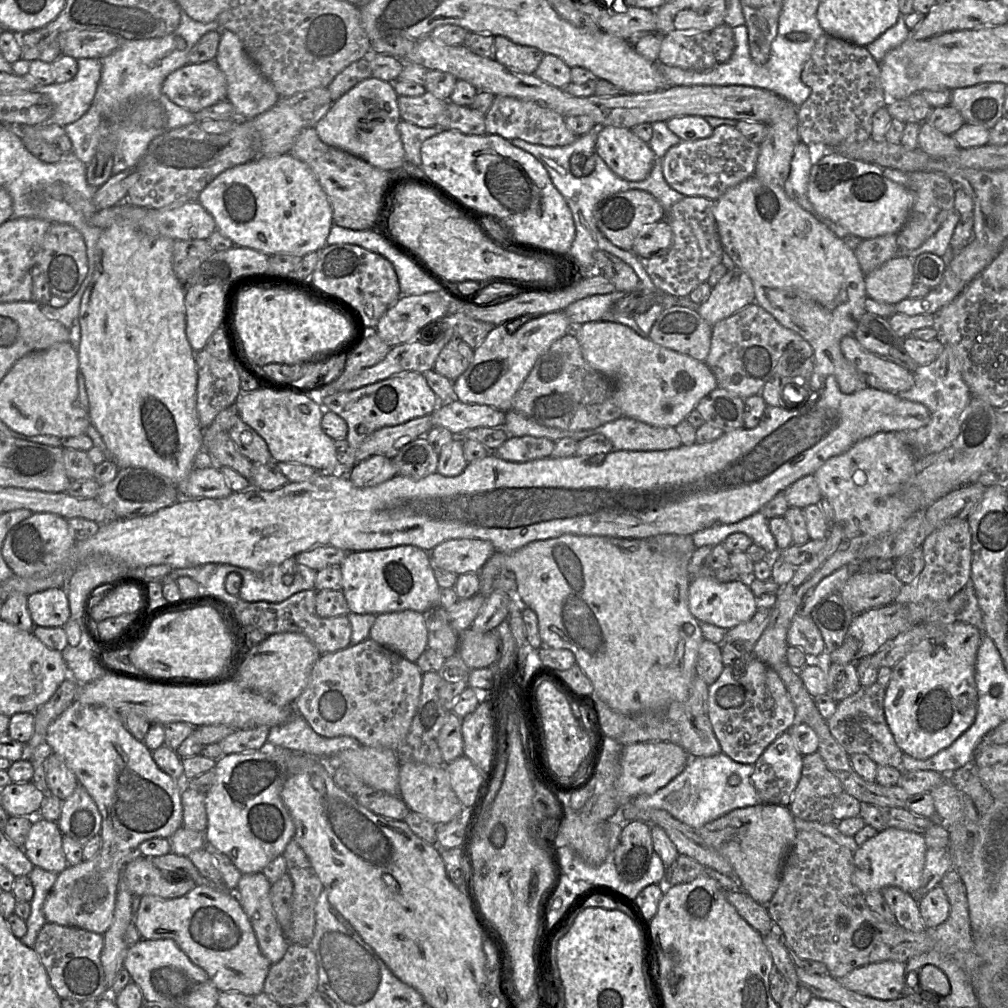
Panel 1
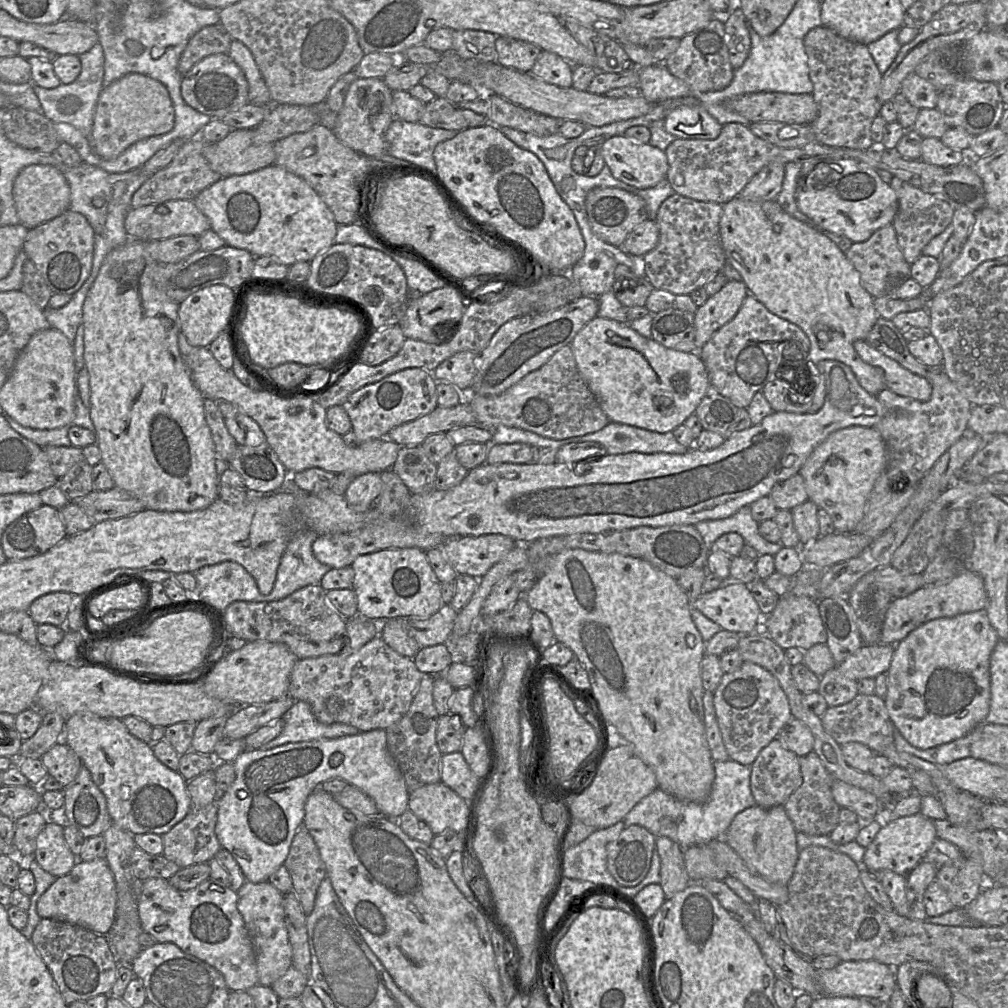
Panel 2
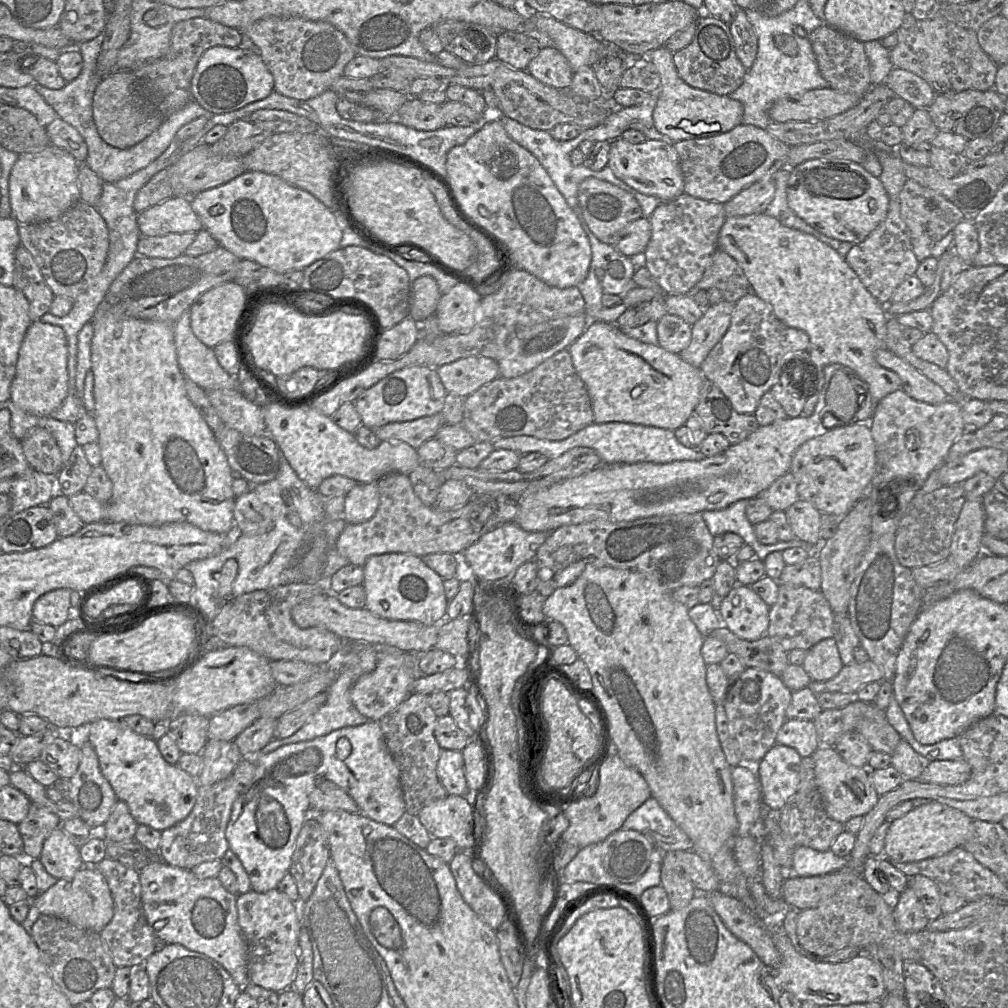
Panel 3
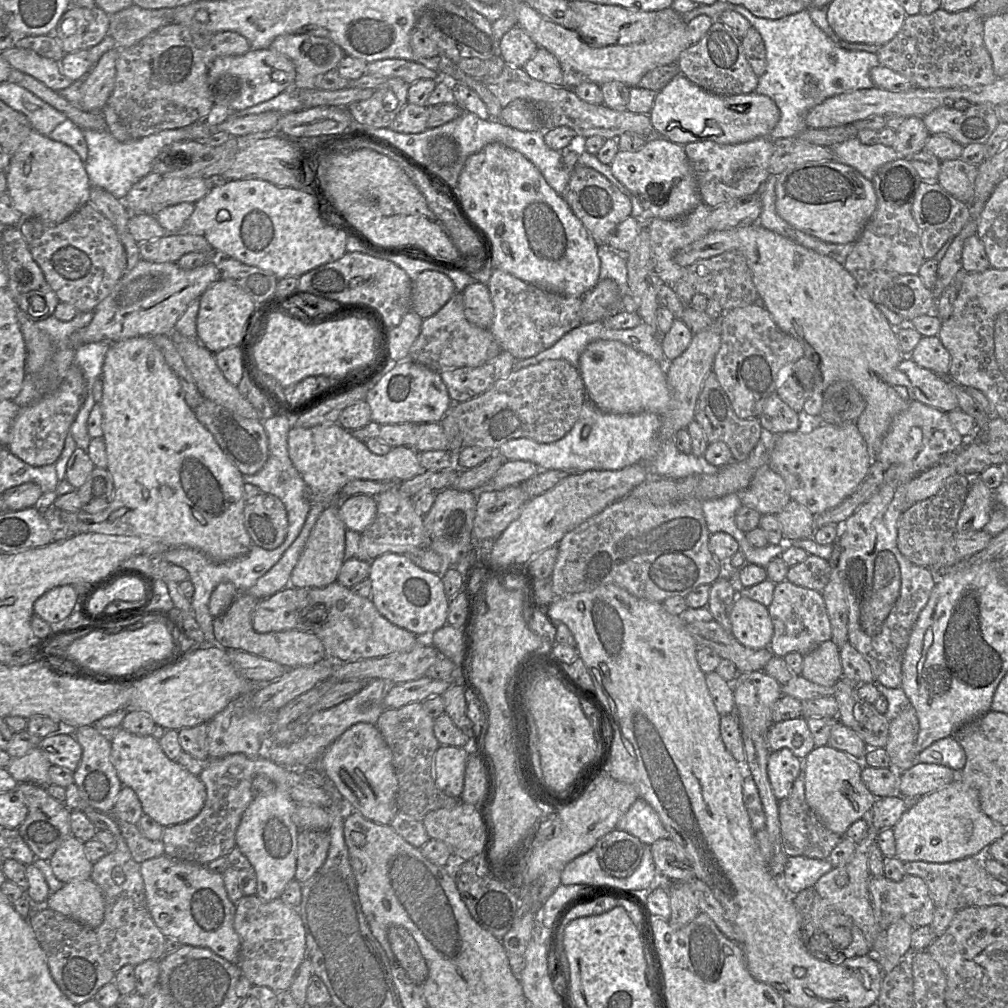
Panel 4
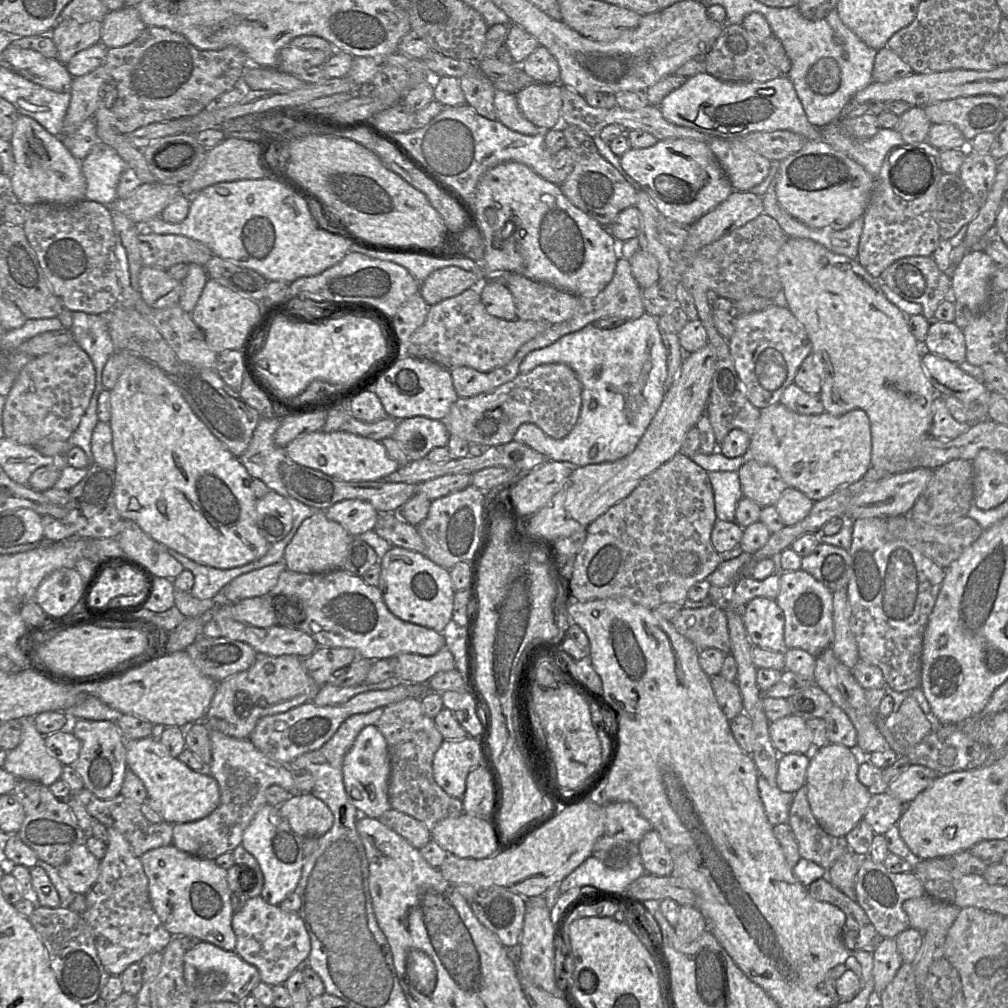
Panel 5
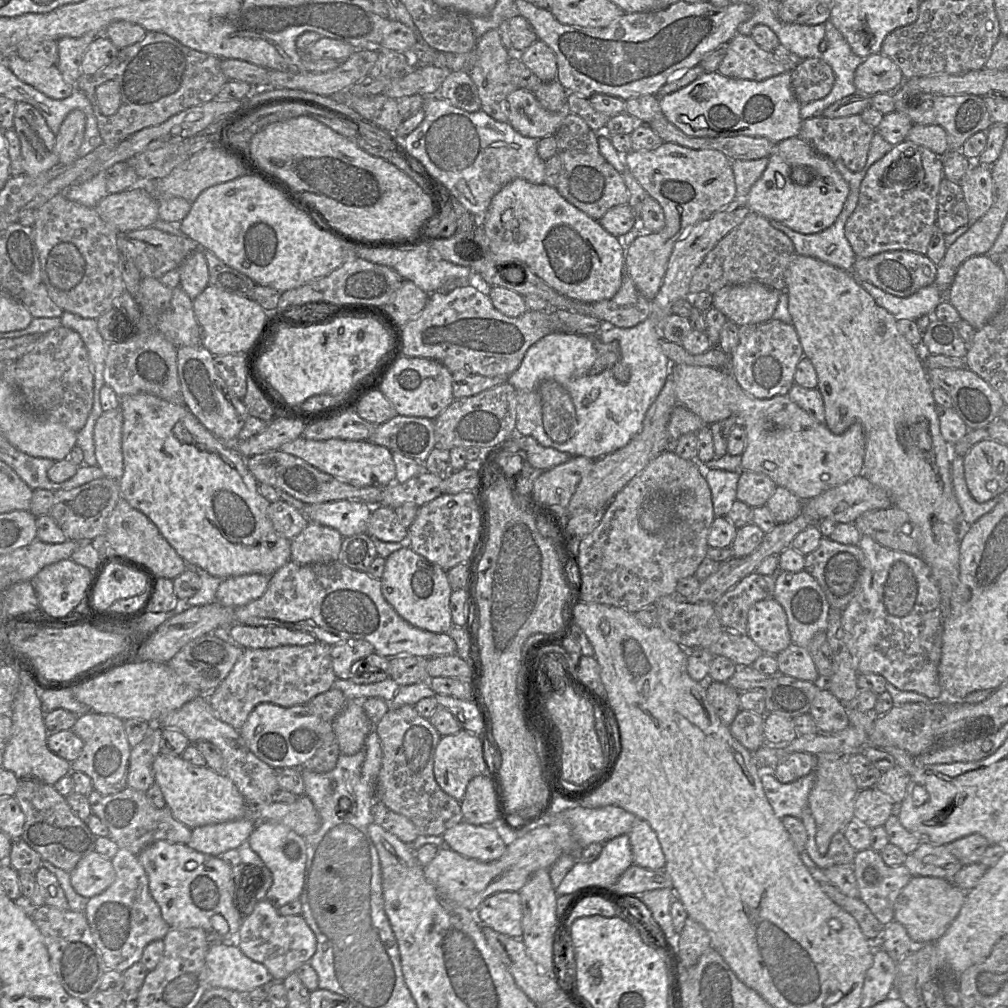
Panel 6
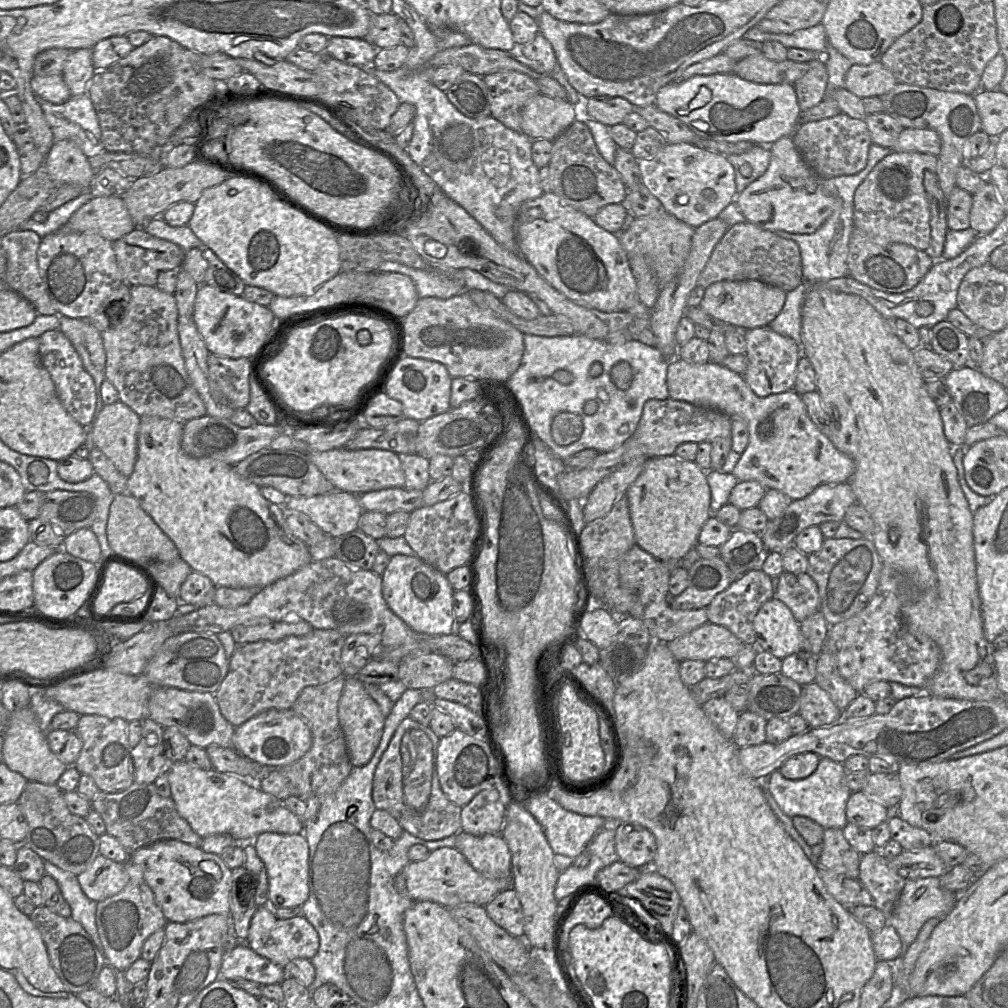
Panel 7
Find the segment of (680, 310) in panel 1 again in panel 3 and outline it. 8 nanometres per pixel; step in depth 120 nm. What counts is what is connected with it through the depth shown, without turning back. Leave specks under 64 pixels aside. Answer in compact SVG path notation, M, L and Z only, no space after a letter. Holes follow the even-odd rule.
M666 313L657 321L658 345L673 354L685 350L692 336L692 326L682 318Z

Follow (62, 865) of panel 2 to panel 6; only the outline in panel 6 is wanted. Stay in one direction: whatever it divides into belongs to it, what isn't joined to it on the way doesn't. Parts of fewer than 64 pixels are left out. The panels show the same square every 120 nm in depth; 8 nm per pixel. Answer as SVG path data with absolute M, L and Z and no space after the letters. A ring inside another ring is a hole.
M96 851L83 857L69 874L72 887L85 898L102 893L115 880L111 859Z

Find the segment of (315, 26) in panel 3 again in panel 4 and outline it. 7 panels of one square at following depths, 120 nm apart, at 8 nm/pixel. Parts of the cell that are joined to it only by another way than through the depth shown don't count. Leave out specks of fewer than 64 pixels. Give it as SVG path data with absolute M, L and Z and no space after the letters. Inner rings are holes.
M304 33L277 36L269 47L293 62L295 90L315 88L316 76L336 69L346 55L329 38Z

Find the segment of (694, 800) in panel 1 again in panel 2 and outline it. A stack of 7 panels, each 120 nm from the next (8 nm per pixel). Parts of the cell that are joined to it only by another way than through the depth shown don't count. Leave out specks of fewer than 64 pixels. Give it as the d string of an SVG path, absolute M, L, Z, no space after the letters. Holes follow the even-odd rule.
M731 759L714 761L715 779L709 798L704 803L680 801L657 788L639 801L624 817L625 827L639 825L654 836L665 836L678 843L683 849L692 845L708 844L724 836L734 817L756 804L751 791L751 767Z

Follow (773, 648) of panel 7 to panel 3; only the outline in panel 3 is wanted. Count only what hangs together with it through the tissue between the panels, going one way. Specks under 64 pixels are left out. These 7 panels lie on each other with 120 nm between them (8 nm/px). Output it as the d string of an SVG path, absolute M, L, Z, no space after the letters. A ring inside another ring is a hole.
M736 584L717 609L722 624L741 639L754 641L767 635L769 606L750 586Z

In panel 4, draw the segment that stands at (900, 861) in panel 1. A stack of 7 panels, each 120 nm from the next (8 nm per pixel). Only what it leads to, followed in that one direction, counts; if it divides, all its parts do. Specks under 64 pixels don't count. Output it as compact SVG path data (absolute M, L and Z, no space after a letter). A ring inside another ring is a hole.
M958 777L948 785L913 802L893 827L896 853L902 862L946 863L971 856L982 856L986 848L1001 838L1006 827L987 816L980 807L977 790Z

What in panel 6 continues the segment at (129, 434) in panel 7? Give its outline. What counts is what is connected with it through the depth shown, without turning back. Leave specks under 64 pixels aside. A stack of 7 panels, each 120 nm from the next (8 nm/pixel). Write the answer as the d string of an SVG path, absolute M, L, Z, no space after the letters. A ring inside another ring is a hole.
M120 407L103 411L94 426L97 464L104 475L118 481L123 475L122 453L123 415Z

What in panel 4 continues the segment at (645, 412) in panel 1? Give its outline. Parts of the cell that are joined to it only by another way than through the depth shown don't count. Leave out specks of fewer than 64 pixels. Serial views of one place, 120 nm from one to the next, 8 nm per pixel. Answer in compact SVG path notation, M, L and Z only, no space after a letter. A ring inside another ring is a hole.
M596 340L594 342L591 342L580 355L578 363L578 370L586 388L586 398L590 399L601 411L606 413L619 415L633 415L642 412L651 412L659 416L663 416L668 411L671 403L671 392L666 377L666 366L671 361L668 361L665 358L665 356L664 359L665 360L663 360L662 362L655 361L654 359L650 358L643 352L638 351L634 347L627 345L625 343L621 343L617 340Z

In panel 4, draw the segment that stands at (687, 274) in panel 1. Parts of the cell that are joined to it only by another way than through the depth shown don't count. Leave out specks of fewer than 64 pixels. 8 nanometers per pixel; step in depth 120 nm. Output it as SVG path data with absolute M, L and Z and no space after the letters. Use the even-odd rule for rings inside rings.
M701 202L693 211L682 217L672 219L649 218L647 221L654 269L665 284L674 286L685 274L686 267L680 266L674 260L674 255L683 247L699 240L710 232L707 218L711 209L707 204Z

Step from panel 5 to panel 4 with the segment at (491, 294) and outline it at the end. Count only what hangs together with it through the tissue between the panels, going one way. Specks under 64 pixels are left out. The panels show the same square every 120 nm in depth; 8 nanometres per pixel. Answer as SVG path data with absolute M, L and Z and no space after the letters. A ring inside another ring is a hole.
M474 282L463 290L462 295L466 319L476 327L489 330L494 308L487 285Z

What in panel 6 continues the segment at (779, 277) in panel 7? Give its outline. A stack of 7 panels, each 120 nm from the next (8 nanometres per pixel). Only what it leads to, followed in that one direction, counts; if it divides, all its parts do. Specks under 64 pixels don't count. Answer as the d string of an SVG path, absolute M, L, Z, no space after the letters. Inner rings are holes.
M750 212L705 256L691 279L688 299L701 291L713 295L725 286L749 282L759 282L785 291L786 270L795 255L794 244L785 233L773 227L766 217Z

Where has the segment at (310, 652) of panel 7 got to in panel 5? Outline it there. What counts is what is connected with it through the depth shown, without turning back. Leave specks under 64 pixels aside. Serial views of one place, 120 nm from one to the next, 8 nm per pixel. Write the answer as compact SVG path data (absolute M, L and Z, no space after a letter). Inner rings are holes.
M257 653L254 664L247 670L229 676L218 683L204 721L208 728L237 739L249 739L257 722L265 716L287 712L299 705L313 702L323 685L319 685L306 672L303 659L296 655L269 656Z

